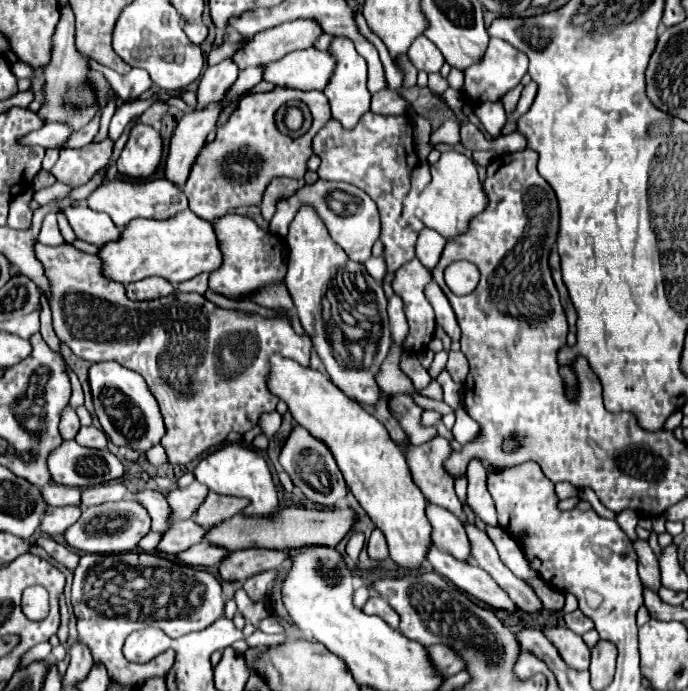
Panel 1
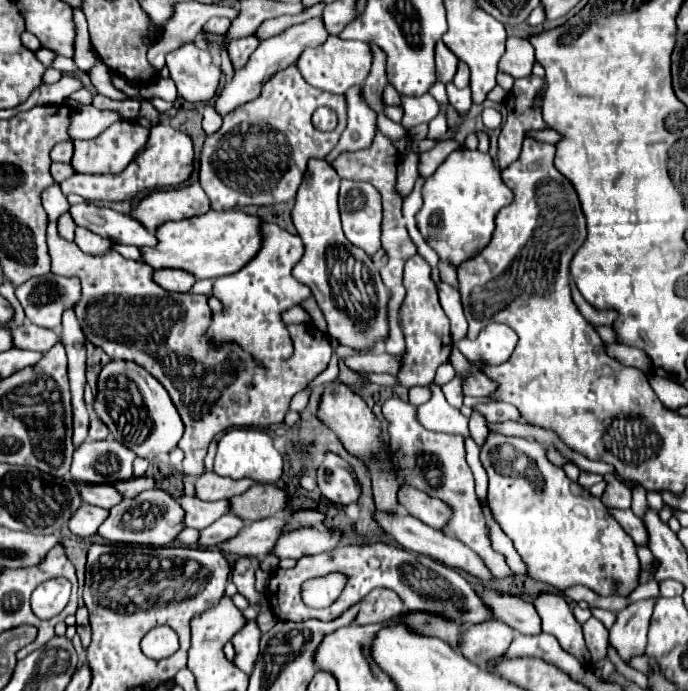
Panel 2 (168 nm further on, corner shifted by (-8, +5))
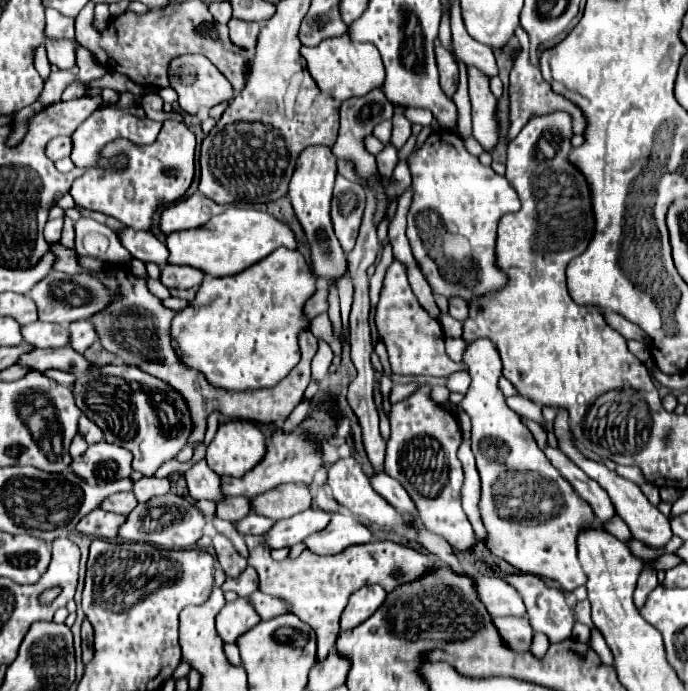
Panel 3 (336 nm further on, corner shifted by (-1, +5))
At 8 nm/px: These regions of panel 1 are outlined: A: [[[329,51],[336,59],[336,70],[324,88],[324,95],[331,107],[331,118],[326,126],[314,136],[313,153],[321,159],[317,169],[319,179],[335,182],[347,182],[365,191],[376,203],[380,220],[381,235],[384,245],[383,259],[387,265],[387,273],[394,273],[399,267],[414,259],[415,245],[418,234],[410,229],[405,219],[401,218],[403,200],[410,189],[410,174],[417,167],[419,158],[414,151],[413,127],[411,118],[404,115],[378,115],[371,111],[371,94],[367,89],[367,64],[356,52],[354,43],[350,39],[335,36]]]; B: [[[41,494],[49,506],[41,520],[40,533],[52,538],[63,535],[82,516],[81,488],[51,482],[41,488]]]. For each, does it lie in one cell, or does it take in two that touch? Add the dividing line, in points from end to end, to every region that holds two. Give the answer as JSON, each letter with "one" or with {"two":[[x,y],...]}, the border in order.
{"A":{"two":[[370,110],[351,129],[344,128],[331,118]]},"B":{"two":[[49,506],[72,504],[80,507]]}}

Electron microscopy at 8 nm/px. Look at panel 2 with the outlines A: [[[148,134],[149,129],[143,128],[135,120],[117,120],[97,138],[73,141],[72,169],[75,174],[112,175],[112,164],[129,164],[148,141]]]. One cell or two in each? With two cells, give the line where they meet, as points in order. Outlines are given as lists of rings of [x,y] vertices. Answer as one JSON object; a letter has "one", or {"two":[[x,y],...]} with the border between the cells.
{"A":"one"}

